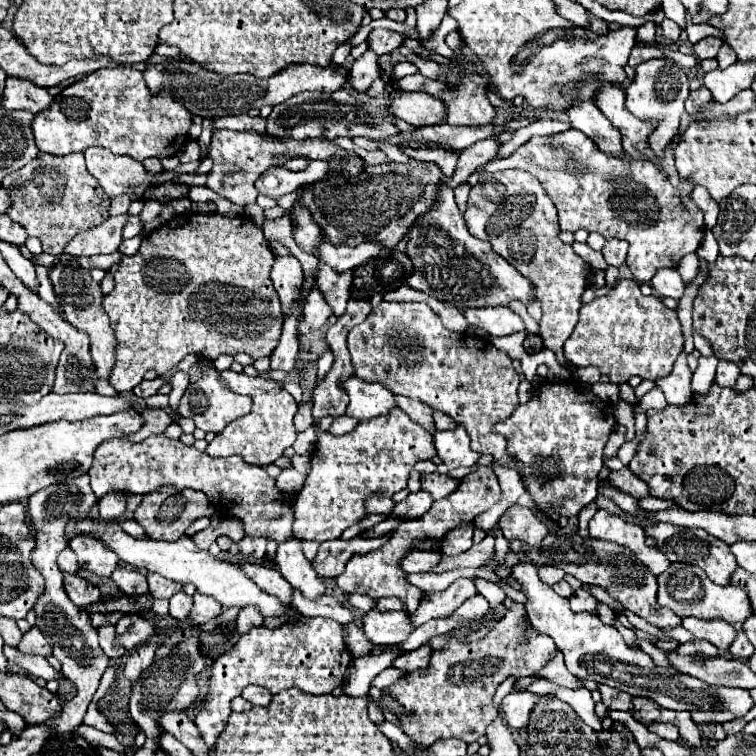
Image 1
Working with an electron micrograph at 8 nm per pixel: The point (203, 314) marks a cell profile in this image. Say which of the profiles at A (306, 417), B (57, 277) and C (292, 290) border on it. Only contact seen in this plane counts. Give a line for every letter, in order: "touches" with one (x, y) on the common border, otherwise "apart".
A: apart
B: touches (113, 334)
C: touches (275, 289)

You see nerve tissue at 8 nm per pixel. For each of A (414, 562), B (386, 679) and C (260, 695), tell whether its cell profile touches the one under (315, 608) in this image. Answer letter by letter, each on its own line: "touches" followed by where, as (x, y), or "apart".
A: apart
B: apart
C: apart

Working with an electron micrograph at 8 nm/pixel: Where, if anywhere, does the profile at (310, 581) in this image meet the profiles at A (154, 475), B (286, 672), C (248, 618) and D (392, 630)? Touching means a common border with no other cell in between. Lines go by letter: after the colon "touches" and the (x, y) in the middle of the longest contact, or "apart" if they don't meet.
A: touches (287, 539)
B: apart
C: apart
D: apart

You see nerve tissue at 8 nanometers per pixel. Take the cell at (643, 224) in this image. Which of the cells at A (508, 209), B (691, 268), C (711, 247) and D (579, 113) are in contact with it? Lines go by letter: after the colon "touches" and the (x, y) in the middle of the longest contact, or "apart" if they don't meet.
A: touches (543, 190)
B: touches (683, 257)
C: touches (702, 238)
D: touches (597, 145)

